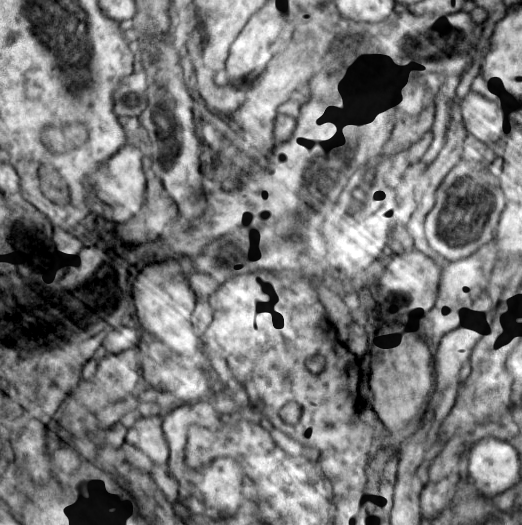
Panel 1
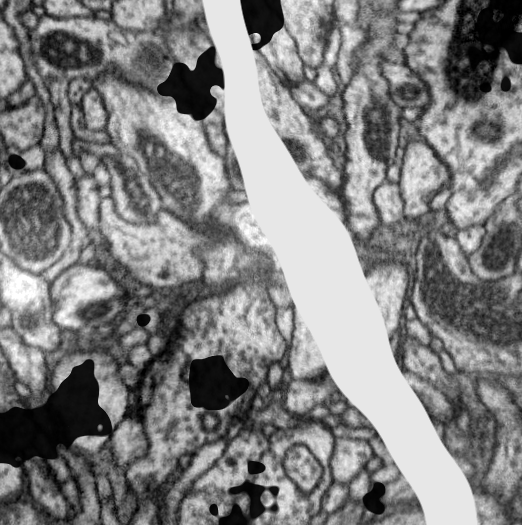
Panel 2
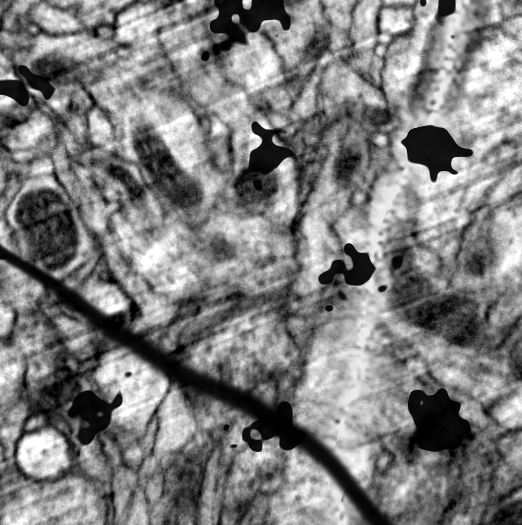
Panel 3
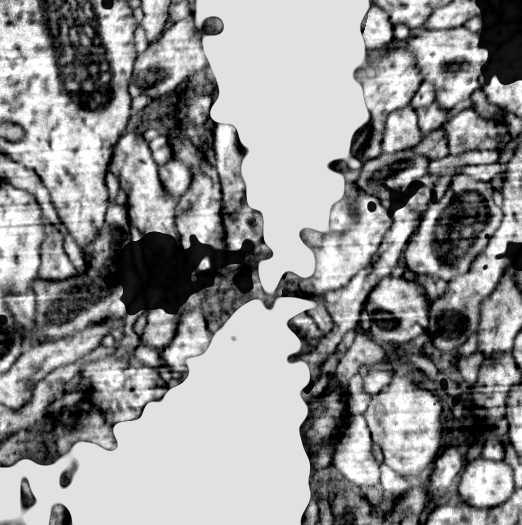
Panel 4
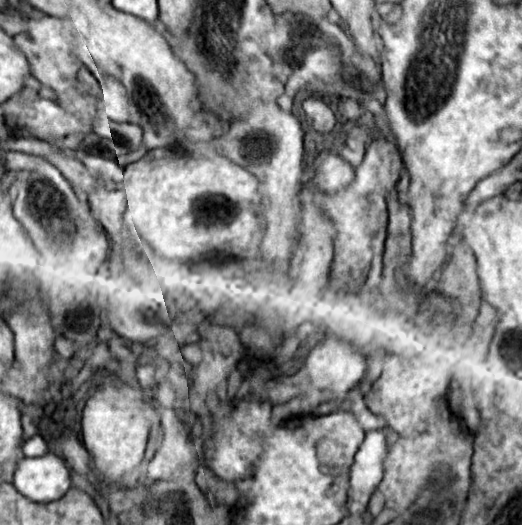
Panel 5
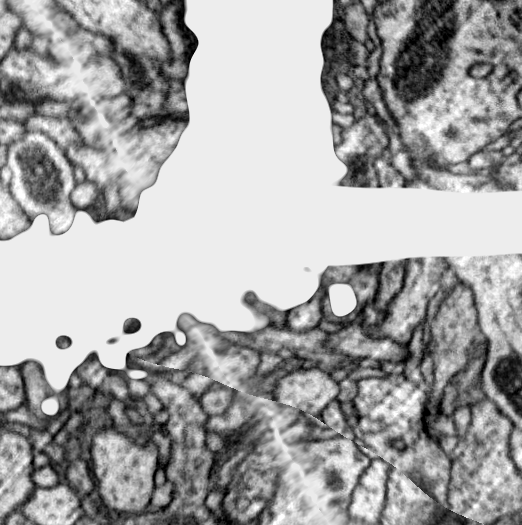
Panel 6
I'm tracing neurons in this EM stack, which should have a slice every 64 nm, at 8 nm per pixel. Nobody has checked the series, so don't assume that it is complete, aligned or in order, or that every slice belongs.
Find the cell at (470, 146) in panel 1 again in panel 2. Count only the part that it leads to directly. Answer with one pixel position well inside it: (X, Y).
(33, 159)

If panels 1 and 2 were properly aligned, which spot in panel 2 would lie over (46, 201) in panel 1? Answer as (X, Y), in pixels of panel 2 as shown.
(494, 193)

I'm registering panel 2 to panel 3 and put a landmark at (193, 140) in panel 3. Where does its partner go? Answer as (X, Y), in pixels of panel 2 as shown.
(186, 126)

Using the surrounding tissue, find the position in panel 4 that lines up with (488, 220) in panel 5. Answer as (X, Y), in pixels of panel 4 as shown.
(26, 214)

